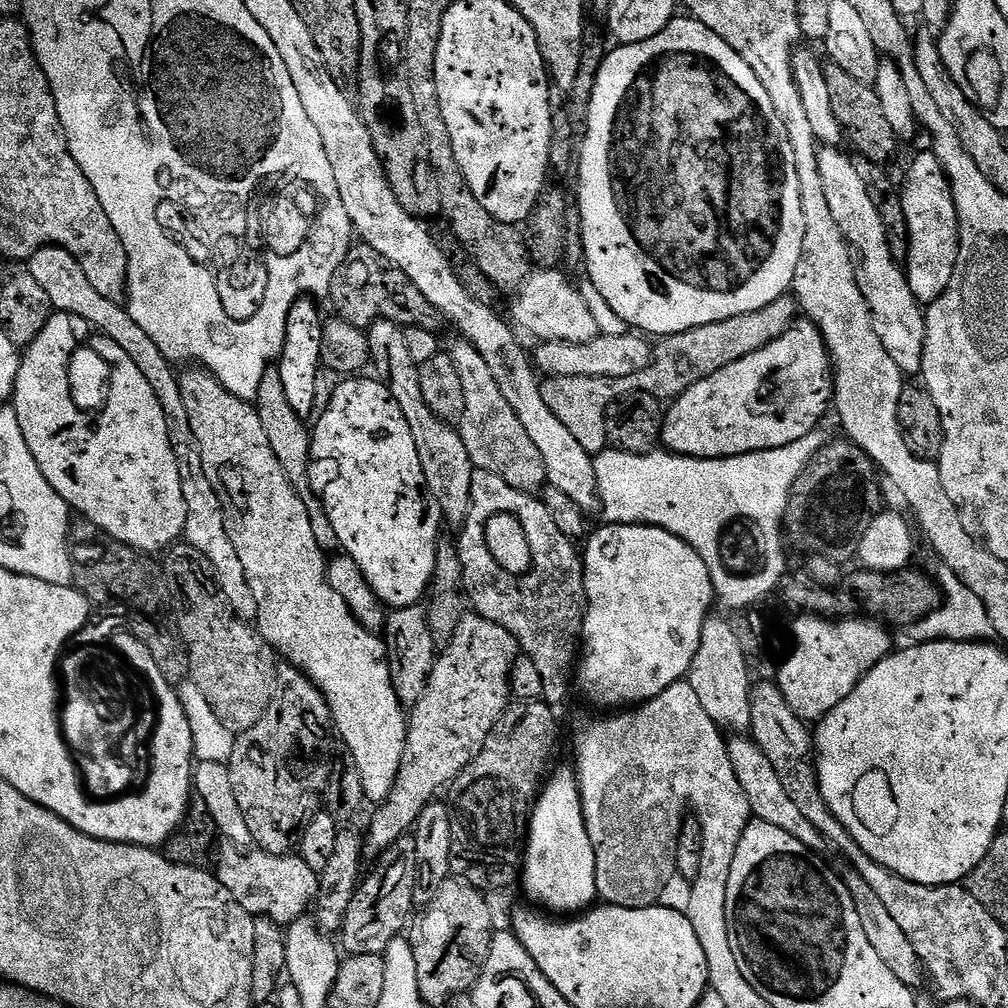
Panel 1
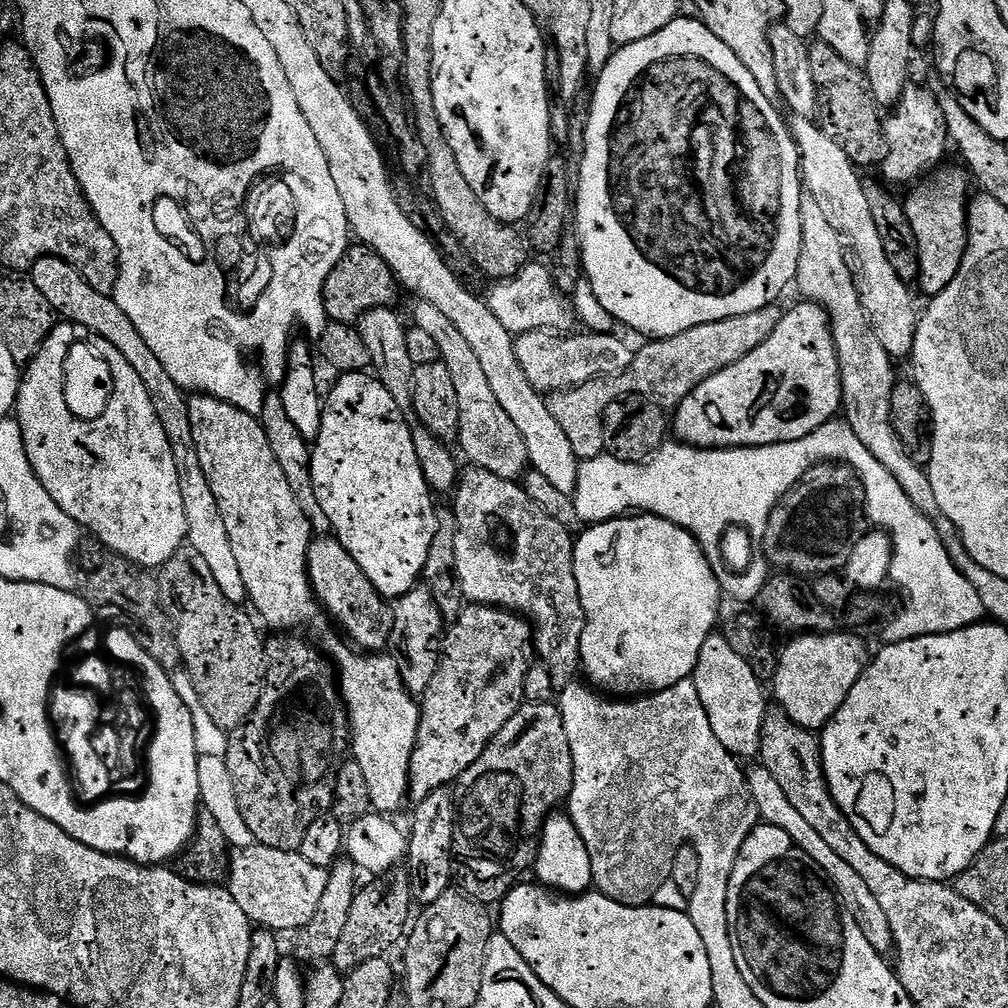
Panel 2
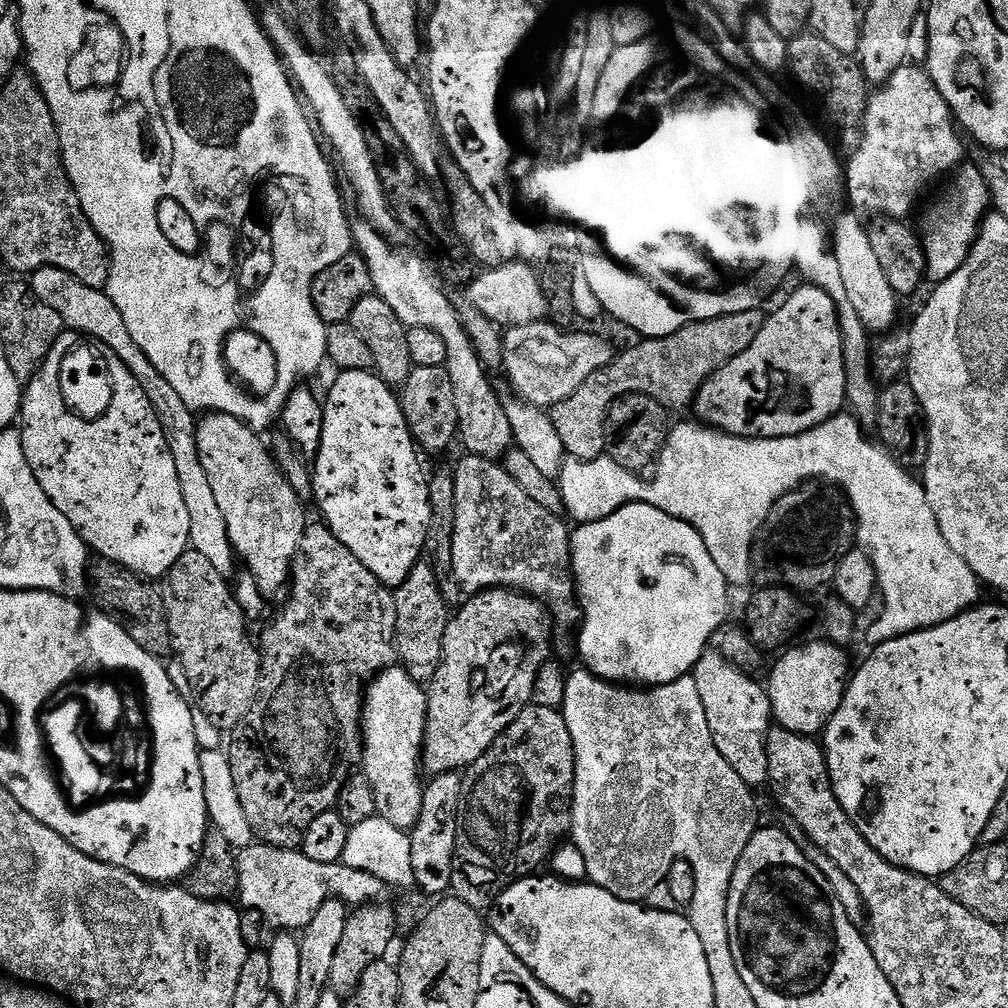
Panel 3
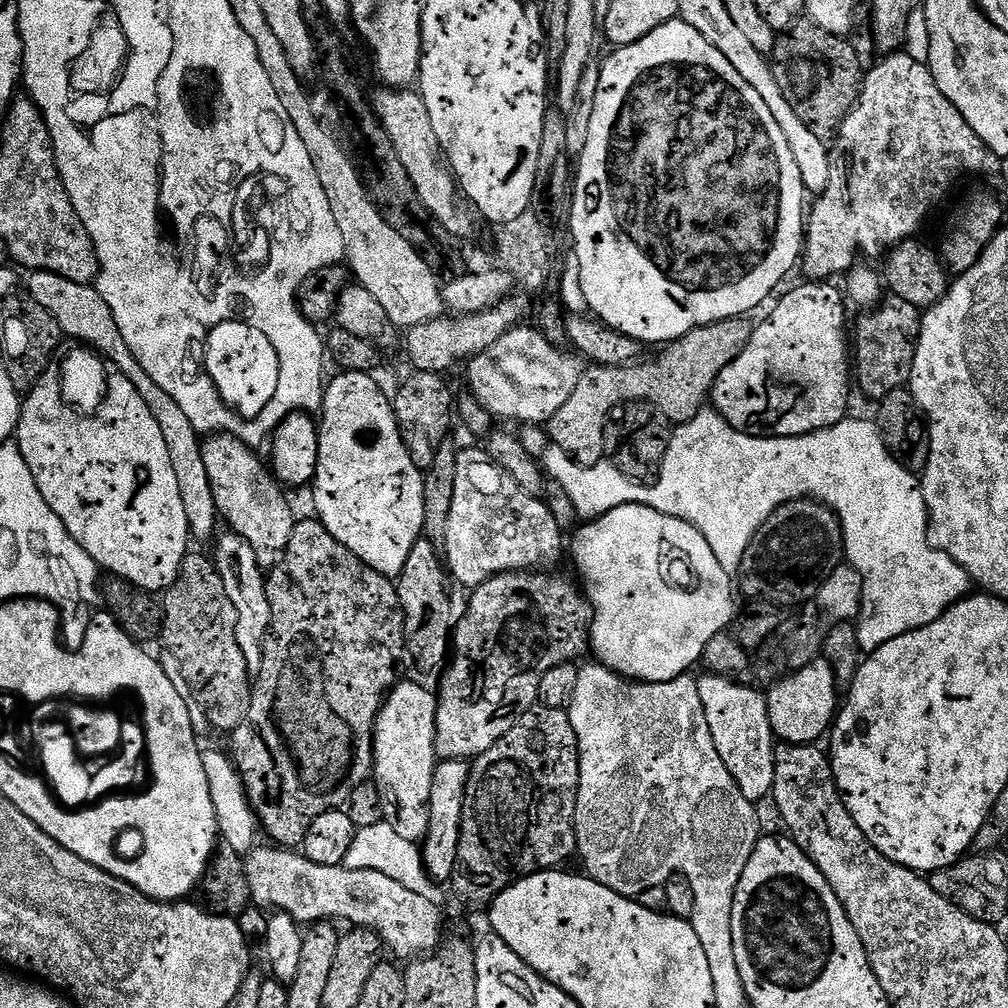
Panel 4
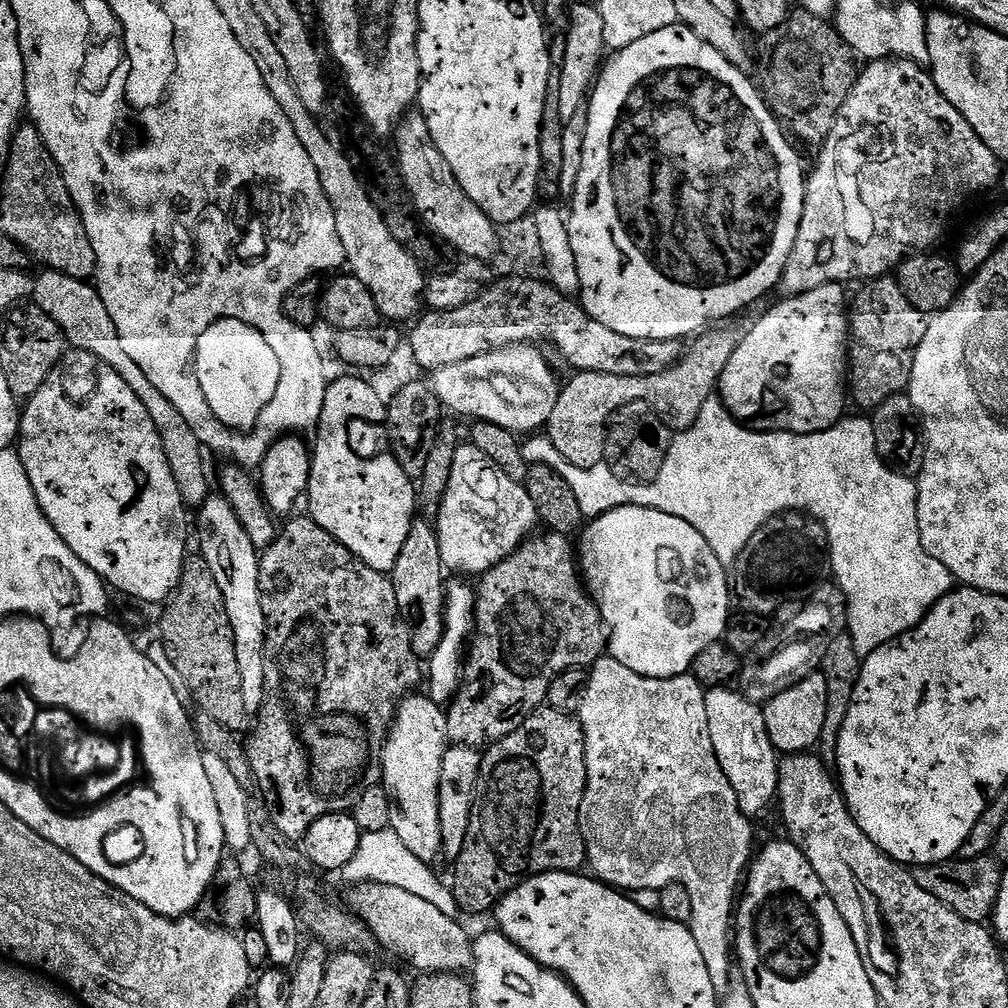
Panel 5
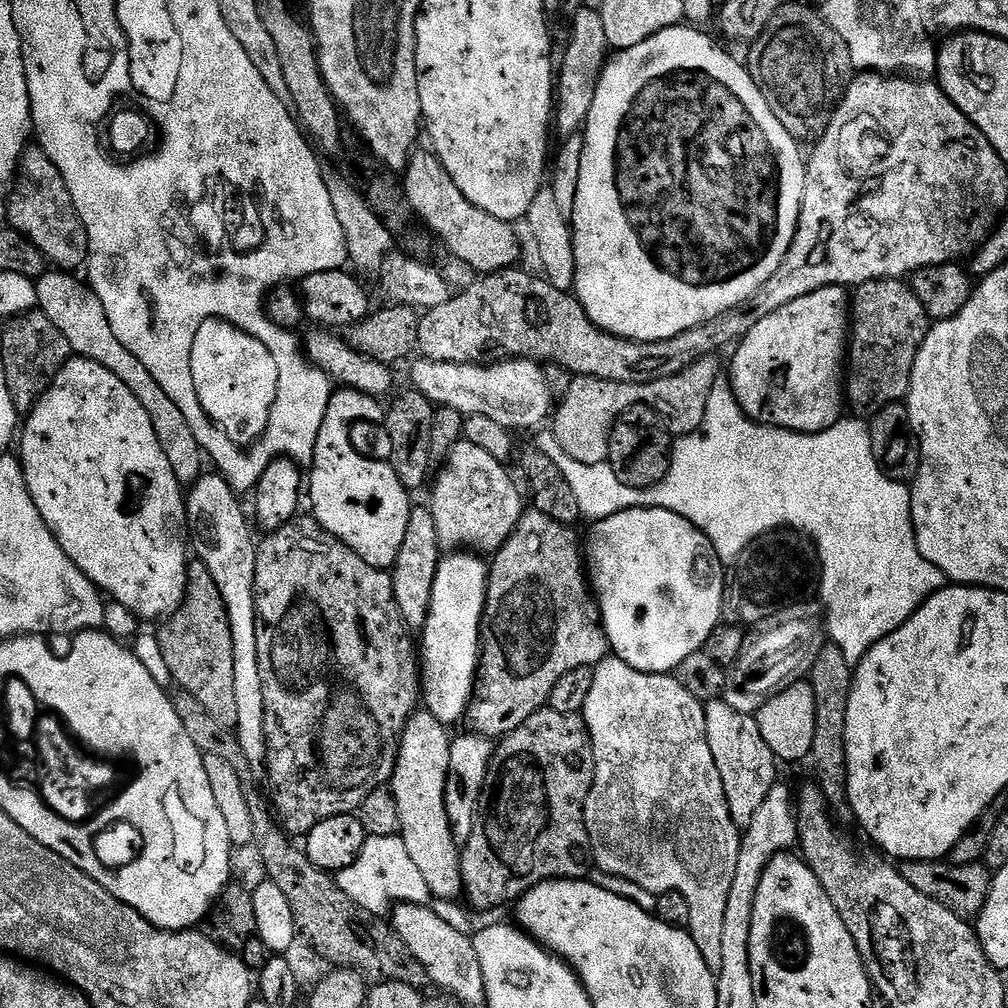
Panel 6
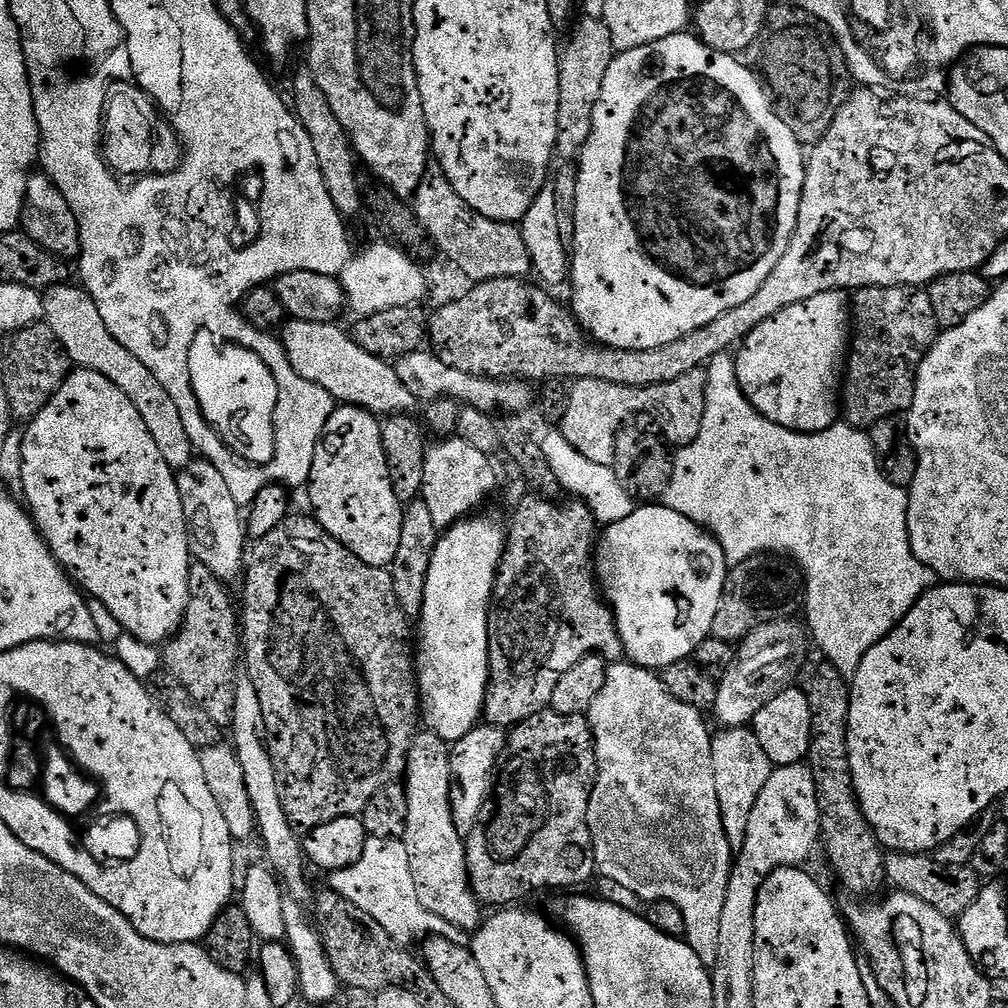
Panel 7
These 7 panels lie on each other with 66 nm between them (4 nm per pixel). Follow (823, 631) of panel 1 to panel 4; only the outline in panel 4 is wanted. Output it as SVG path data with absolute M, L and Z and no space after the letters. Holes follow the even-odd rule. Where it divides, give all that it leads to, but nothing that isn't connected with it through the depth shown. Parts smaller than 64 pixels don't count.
M823 658L812 660L805 668L797 668L777 679L772 689L767 689L768 713L772 735L785 744L816 744L825 739L838 711L838 685L834 670Z

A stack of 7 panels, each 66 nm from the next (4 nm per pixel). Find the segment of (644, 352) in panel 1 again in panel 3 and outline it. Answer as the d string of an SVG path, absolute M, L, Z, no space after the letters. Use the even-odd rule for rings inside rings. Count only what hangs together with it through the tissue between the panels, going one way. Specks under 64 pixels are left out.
M547 319L536 320L528 325L514 325L503 333L504 355L502 357L502 369L508 375L512 388L517 397L526 404L532 404L535 408L550 410L558 402L570 398L590 374L601 372L603 368L609 368L616 359L617 349L612 349L608 340L600 336L591 336L588 332L576 332L577 330L561 330L549 323Z

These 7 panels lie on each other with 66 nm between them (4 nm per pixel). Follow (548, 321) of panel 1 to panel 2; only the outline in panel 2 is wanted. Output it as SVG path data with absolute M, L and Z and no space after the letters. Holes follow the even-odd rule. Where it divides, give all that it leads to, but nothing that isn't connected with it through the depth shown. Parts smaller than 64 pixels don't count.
M525 263L516 276L495 281L491 287L489 296L486 296L488 308L514 336L540 329L564 334L576 324L575 311L565 297L560 295L547 265Z

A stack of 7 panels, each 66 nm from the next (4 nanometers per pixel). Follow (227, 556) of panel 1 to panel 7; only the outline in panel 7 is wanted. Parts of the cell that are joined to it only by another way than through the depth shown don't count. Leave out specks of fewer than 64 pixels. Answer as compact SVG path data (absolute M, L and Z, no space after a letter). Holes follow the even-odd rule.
M72 283L56 284L43 293L43 323L48 324L50 330L54 330L54 334L58 334L58 342L62 342L66 354L76 368L94 370L102 374L102 378L114 382L114 386L118 386L118 390L122 390L122 394L130 398L130 402L134 402L138 414L142 414L142 422L146 422L146 430L150 430L154 443L162 453L162 458L166 458L168 465L174 470L186 467L194 458L194 449L190 442L190 434L186 434L186 425L182 423L182 414L178 414L178 406L174 406L174 398L170 398L170 394L166 394L166 386L162 386L162 382L158 382L158 378L154 378L154 374L150 374L150 370L146 370L146 366L142 366L142 362L138 362L138 358L134 358L134 354L130 354L130 350L126 350L126 346L122 346L122 342L118 342L118 338L114 338L110 330L106 330L106 322L102 322L102 314L98 314L98 306L87 288L79 283Z

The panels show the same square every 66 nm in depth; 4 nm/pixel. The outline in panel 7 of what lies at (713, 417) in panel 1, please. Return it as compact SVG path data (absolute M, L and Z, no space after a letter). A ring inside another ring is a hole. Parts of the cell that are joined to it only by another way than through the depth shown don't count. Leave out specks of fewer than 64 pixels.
M837 290L835 292L823 292L814 294L814 298L806 298L804 304L786 306L786 310L778 310L774 318L766 318L762 326L758 326L748 337L739 345L735 353L736 358L736 377L746 394L746 398L770 422L774 422L783 428L789 428L791 432L824 432L830 425L837 423L838 405L842 400L842 373L846 368L846 357L850 347L850 296L847 291Z

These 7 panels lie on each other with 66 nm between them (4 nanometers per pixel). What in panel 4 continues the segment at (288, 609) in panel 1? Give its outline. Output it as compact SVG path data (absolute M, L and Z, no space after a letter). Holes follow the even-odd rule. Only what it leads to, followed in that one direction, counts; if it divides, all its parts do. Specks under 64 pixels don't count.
M212 434L201 443L202 462L206 462L206 474L210 474L210 486L214 490L214 502L221 521L224 520L231 531L239 534L241 540L248 543L248 546L256 551L261 558L279 557L284 547L290 542L290 534L298 522L298 516L292 513L288 500L284 497L285 489L279 480L273 476L264 464L255 456L249 445L242 443L237 436L227 434ZM401 682L388 693L387 699L384 700L383 706L380 708L380 713L376 719L376 729L372 731L372 774L377 790L382 794L382 802L384 803L384 819L383 823L388 824L394 830L394 834L399 834L401 838L406 838L413 842L423 841L428 834L430 826L430 786L434 782L434 770L438 763L436 754L436 697L435 691L427 692L420 684L407 684Z

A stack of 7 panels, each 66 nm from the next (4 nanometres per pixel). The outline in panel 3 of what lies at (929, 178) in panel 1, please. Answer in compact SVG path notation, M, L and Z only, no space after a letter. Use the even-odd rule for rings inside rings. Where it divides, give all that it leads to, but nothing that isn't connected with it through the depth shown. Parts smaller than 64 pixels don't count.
M965 162L956 169L948 182L948 189L929 206L924 221L918 224L918 235L924 241L927 279L932 282L950 278L950 274L958 274L958 270L962 270L976 236L980 233L980 224L992 208L992 195L983 167L975 168L971 162Z

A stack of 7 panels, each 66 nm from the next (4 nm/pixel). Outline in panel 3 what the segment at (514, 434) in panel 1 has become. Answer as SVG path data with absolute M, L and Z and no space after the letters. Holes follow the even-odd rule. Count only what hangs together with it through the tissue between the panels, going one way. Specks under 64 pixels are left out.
M363 218L357 219L353 223L352 242L355 251L366 262L370 270L370 278L375 295L380 296L398 314L398 318L403 322L405 328L421 328L422 330L434 330L438 338L446 346L446 367L450 374L450 386L454 386L454 406L458 406L458 422L460 423L459 439L464 439L464 452L481 456L487 460L499 461L513 447L514 441L512 431L510 430L510 418L506 418L506 410L502 400L492 393L492 384L488 381L489 369L480 361L480 355L476 353L476 347L472 344L468 332L464 329L462 312L459 312L454 305L448 301L439 284L432 278L431 272L424 266L423 262L410 253L395 252L391 248L389 241L381 236L379 232L374 231L372 225L367 224Z

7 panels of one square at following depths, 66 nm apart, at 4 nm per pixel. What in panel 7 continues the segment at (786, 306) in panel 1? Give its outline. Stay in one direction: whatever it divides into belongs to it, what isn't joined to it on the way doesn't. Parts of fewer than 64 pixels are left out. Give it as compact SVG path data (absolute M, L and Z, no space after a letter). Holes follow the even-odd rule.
M704 368L690 370L690 374L682 374L682 378L674 378L674 382L666 382L649 388L631 388L630 386L618 386L614 382L602 382L601 380L576 380L571 385L570 406L567 407L566 416L558 427L558 431L582 454L582 458L590 458L590 462L598 462L598 466L610 468L614 462L614 442L616 433L625 427L631 416L639 412L653 412L660 419L658 425L665 441L672 446L683 446L694 442L698 438L698 430L702 430L702 414L706 414L706 382L708 374Z

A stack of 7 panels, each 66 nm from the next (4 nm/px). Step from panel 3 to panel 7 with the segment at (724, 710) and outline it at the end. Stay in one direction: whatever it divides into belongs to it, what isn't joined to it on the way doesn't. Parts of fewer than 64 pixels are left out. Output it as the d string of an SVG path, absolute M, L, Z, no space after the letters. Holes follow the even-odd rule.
M721 727L712 738L712 757L714 758L714 783L718 786L718 802L722 810L722 826L728 835L733 850L739 850L742 842L746 842L746 826L750 823L750 810L754 810L754 802L758 802L758 794L762 794L762 786L766 786L766 778L770 778L774 765L766 758L766 750L758 743L751 727Z

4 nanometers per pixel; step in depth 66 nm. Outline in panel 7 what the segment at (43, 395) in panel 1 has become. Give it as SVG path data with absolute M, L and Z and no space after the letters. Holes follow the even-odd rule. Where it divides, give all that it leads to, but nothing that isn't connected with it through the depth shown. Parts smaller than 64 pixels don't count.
M76 368L68 373L62 386L54 394L54 398L50 398L50 402L46 402L46 406L42 406L42 410L33 420L27 421L23 433L22 496L25 496L23 499L30 509L30 515L36 521L40 535L48 543L48 549L52 551L56 561L100 608L110 610L110 614L114 614L118 618L125 633L141 640L142 643L155 646L163 645L171 640L184 621L188 605L188 572L193 566L188 546L188 527L182 510L182 498L178 494L176 472L168 465L166 458L162 458L162 453L154 443L150 430L146 430L146 422L142 422L142 414L138 414L134 402L130 402L130 398L126 398L122 394L122 390L118 390L118 386L114 386L114 382L102 378L102 374L98 374L94 370Z

